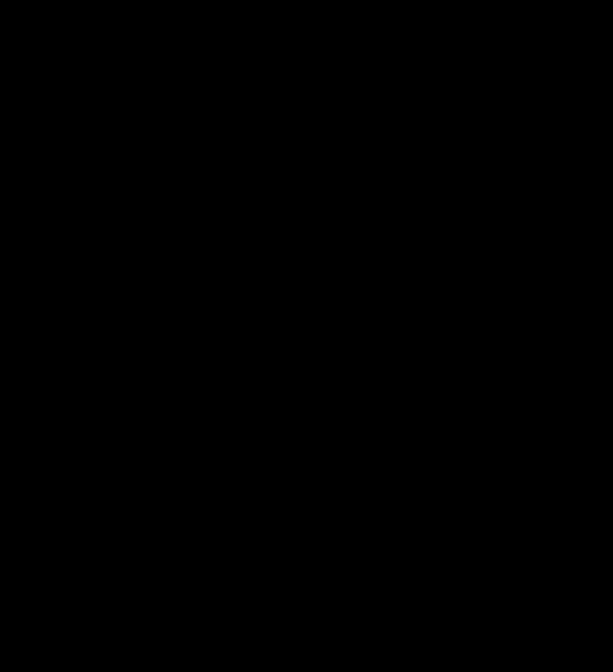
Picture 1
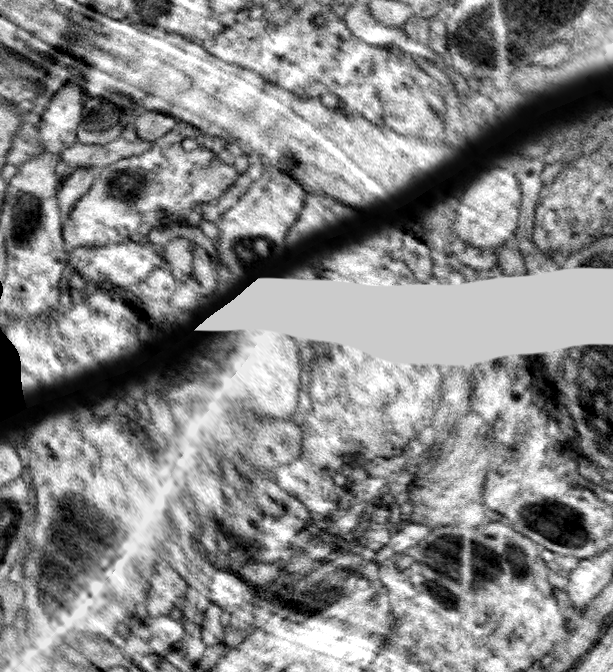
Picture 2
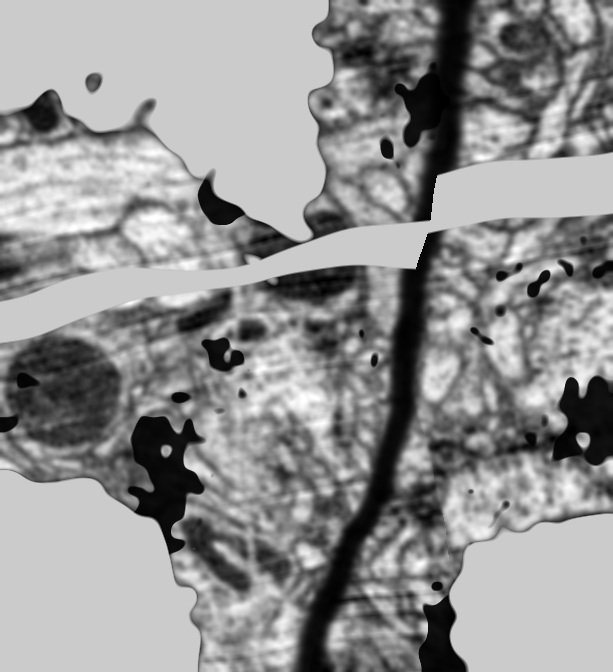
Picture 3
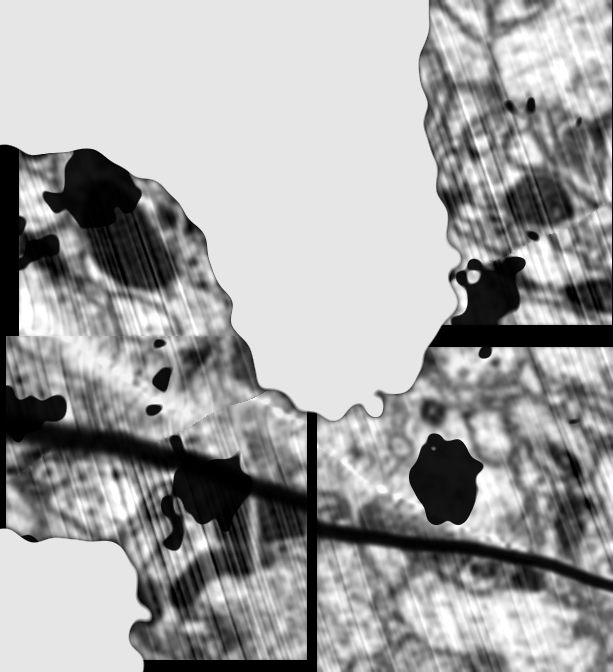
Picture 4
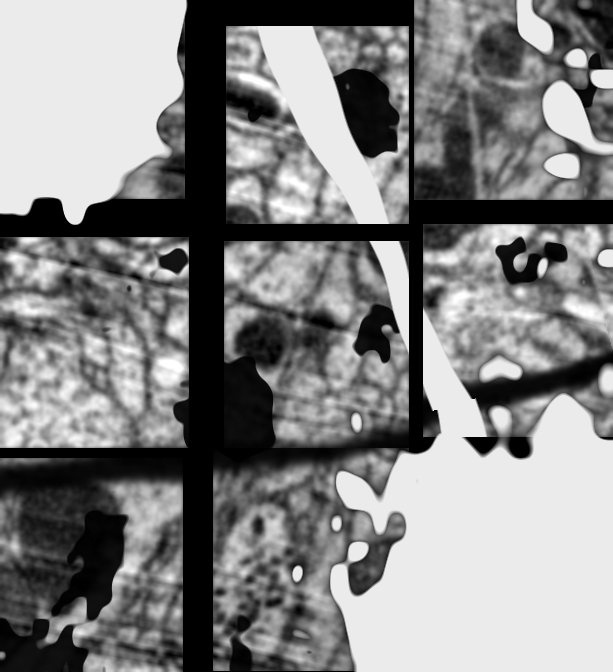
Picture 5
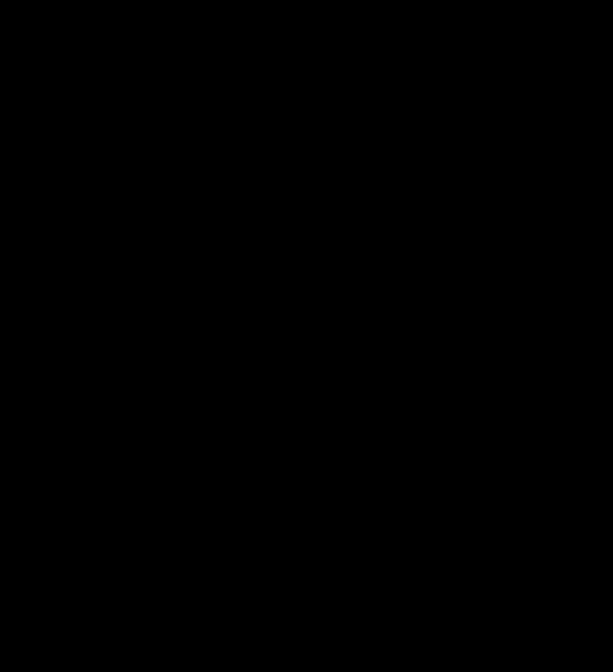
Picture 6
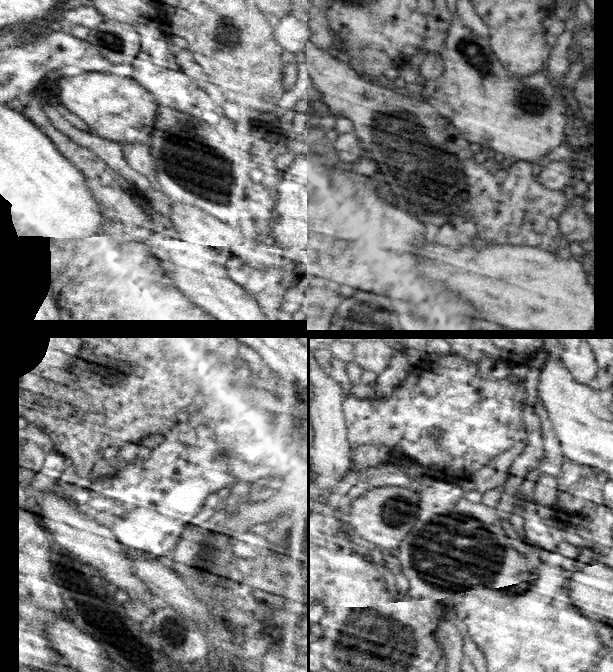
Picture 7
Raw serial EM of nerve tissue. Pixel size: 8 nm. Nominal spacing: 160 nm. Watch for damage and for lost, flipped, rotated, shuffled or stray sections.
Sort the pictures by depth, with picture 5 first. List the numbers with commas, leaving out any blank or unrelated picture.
5, 3, 2, 4, 7

